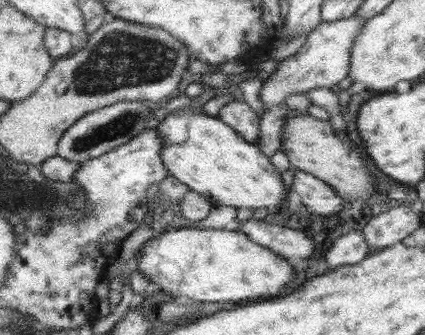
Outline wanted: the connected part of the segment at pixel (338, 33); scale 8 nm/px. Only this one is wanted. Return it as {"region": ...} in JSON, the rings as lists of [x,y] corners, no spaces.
{"region":[[[364,17],[343,18],[334,22],[318,23],[308,32],[305,42],[294,54],[282,60],[277,68],[270,72],[270,76],[260,86],[260,99],[264,103],[264,111],[270,105],[284,103],[285,99],[292,93],[303,92],[313,88],[331,88],[342,80],[350,69],[350,56],[352,42],[356,34],[360,32],[362,24],[366,22]]]}

